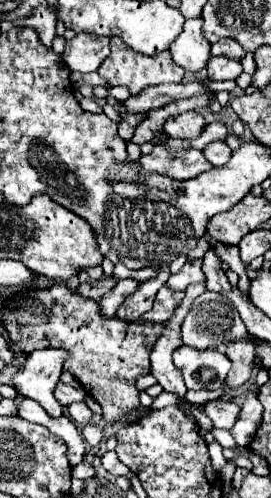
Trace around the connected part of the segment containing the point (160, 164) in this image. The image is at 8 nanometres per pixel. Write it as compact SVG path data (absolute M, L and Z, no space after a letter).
M155 145L149 155L143 155L139 159L139 163L149 173L159 173L159 175L165 175L165 177L171 177L177 181L195 179L201 173L213 169L213 165L205 159L205 155L201 151L191 149L189 153L175 157L161 145Z

